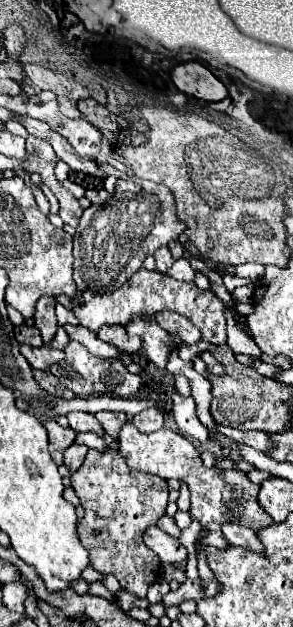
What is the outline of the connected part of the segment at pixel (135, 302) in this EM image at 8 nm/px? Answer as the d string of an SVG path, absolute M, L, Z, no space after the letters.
M140 269L136 271L120 289L116 289L114 293L106 293L106 295L98 295L92 291L84 293L84 303L74 307L74 315L78 317L80 325L84 325L86 329L92 329L94 333L98 333L98 329L102 325L112 325L112 323L120 323L126 325L130 321L132 313L144 311L148 315L156 315L162 309L170 309L176 311L184 317L188 317L202 333L202 339L212 343L212 345L222 345L226 343L226 319L224 319L224 303L208 289L202 291L196 287L196 283L184 283L184 281L176 281L160 271L146 271Z

